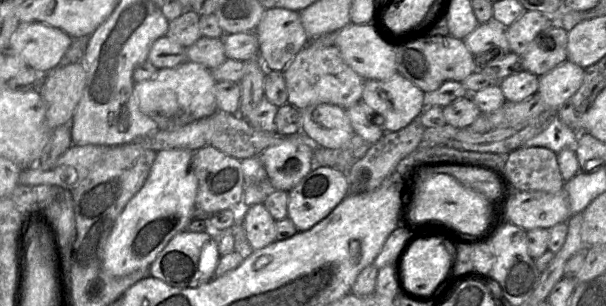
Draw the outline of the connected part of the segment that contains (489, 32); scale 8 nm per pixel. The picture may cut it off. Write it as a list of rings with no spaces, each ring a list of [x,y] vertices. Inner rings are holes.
[[[494,21],[479,24],[464,41],[474,57],[511,51],[506,36],[506,28]]]

